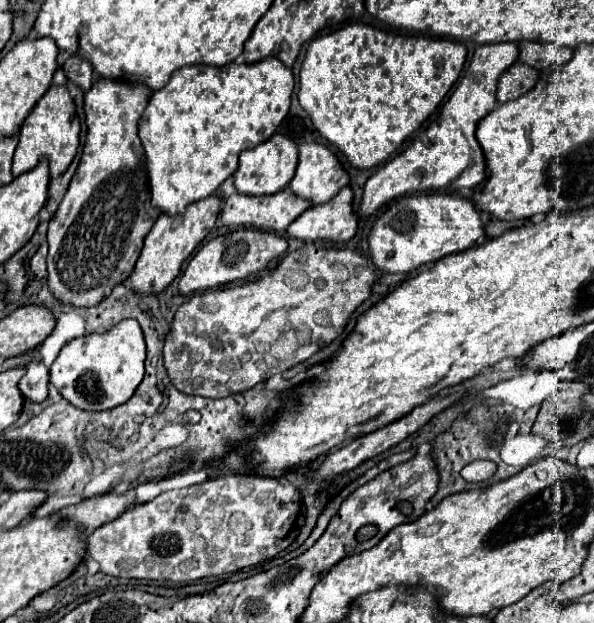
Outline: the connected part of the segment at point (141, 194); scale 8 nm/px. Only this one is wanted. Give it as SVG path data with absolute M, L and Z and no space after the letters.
M96 80L92 90L86 92L86 144L76 174L48 226L48 286L52 294L64 304L72 306L96 306L116 284L122 284L132 274L132 268L140 256L142 244L150 228L154 226L160 210L150 202L148 174L144 148L138 138L138 120L152 96L152 90L140 82L124 80Z

